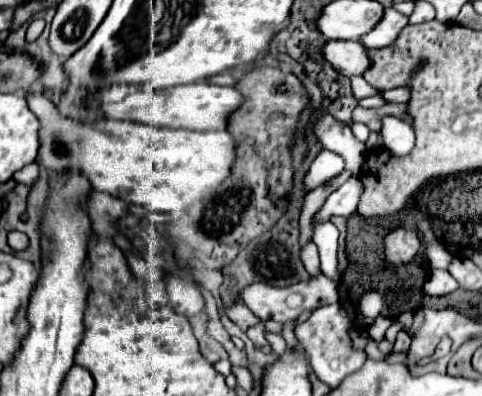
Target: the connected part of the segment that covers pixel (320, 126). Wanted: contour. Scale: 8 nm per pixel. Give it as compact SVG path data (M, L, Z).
M320 113L312 129L323 149L334 151L342 156L347 170L360 172L366 149L362 143L354 139L350 131L350 123L336 121L334 117Z

